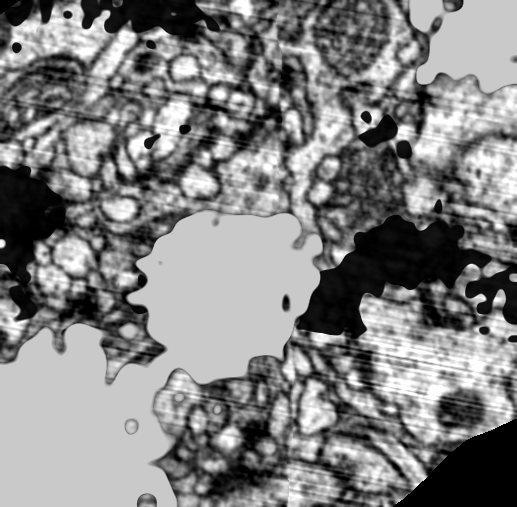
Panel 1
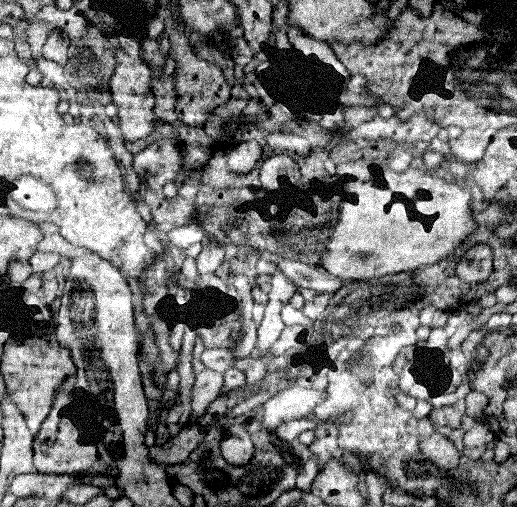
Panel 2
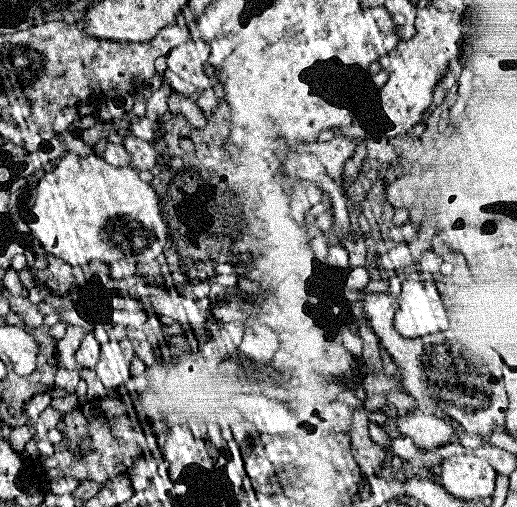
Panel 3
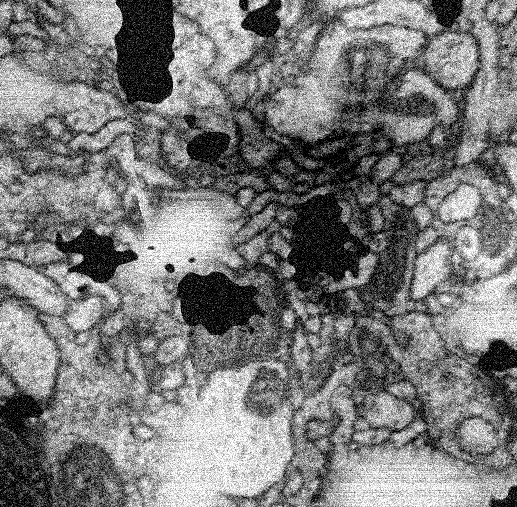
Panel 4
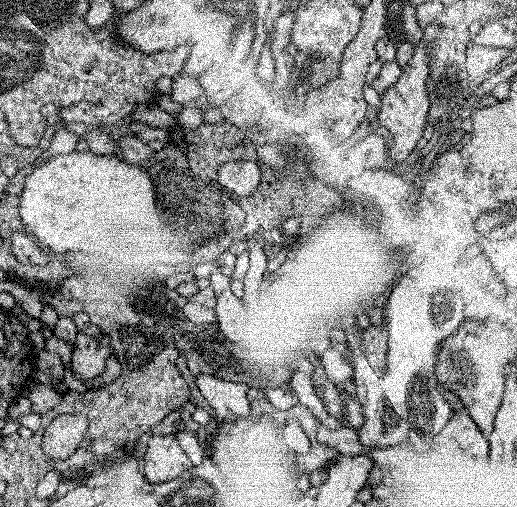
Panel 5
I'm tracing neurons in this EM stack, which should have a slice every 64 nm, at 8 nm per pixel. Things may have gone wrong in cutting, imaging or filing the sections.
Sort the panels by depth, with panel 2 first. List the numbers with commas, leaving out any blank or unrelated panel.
2, 5, 4, 3, 1

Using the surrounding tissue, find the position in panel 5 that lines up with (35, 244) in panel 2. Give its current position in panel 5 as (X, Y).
(497, 264)

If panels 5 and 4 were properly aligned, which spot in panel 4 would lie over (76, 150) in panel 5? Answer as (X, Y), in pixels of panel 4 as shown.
(178, 401)

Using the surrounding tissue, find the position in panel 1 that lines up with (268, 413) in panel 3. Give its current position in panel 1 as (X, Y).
(166, 130)

